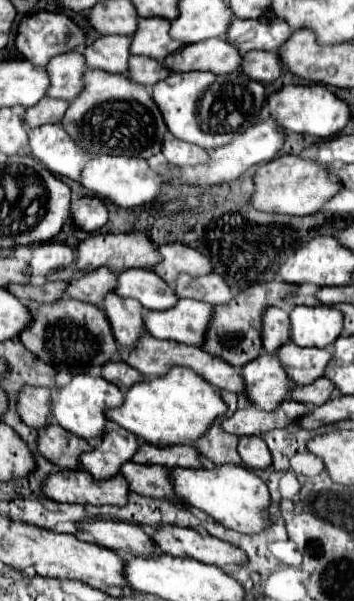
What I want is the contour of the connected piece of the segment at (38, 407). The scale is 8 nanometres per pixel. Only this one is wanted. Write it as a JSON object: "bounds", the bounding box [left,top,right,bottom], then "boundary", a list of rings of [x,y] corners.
{"bounds":[18,388,52,430],"boundary":[[[22,388],[18,396],[18,414],[20,418],[40,430],[50,422],[50,406],[52,404],[52,390],[50,388]]]}

